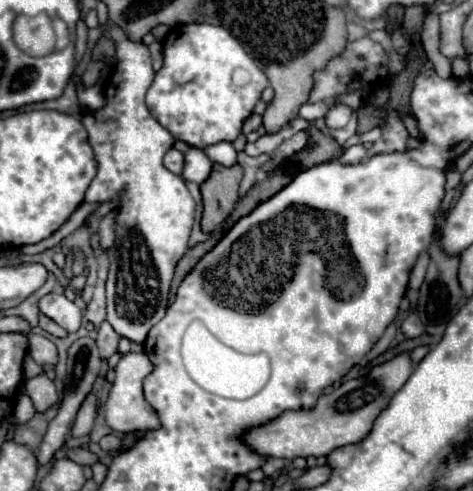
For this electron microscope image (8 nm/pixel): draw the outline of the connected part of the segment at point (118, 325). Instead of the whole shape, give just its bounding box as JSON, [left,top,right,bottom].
[80,29,194,345]

